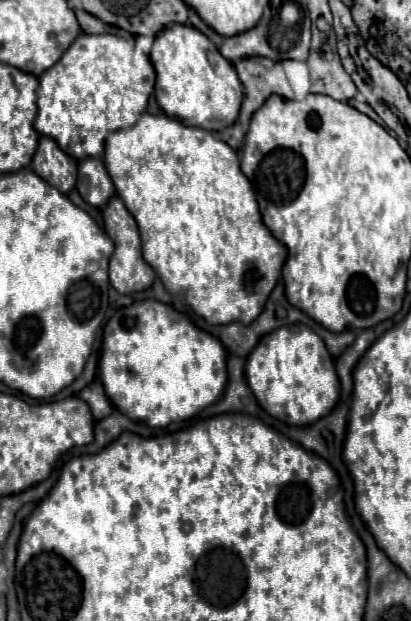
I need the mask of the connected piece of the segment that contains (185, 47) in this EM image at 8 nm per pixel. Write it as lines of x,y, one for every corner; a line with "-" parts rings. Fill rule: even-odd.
182,23
166,27
154,39
150,61
156,71
154,95
166,115
206,131
220,131
236,121
244,97
242,83
232,63
224,59
216,45
196,27

